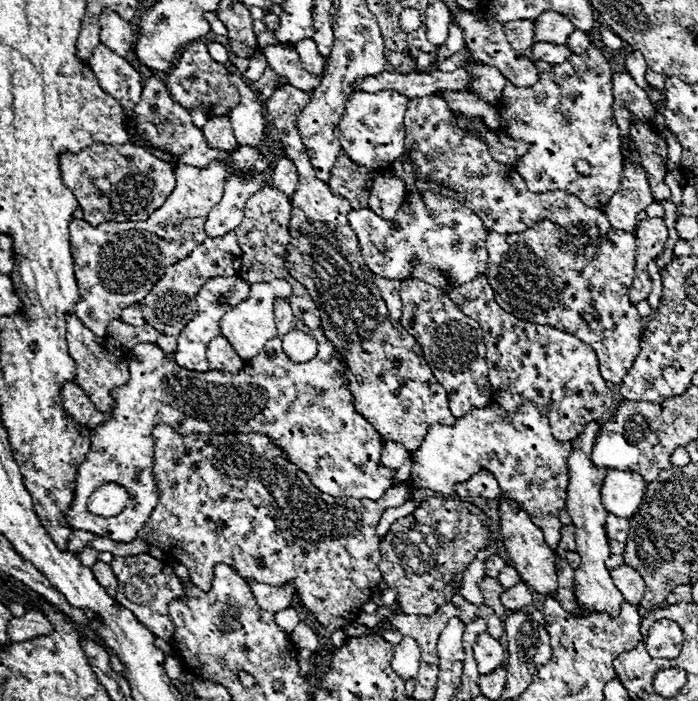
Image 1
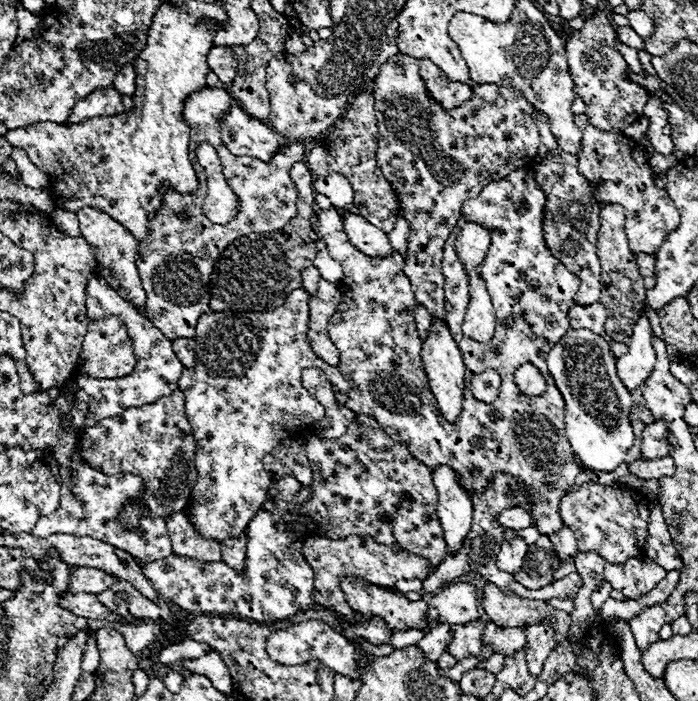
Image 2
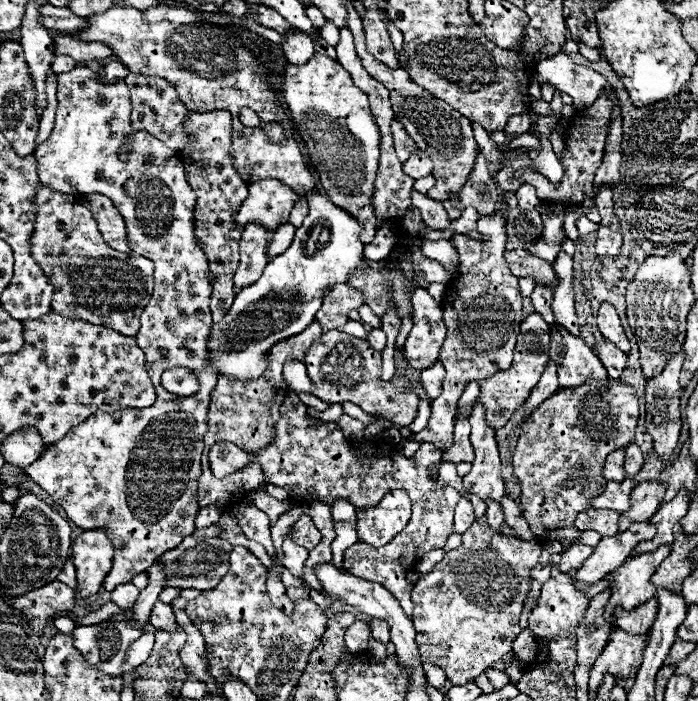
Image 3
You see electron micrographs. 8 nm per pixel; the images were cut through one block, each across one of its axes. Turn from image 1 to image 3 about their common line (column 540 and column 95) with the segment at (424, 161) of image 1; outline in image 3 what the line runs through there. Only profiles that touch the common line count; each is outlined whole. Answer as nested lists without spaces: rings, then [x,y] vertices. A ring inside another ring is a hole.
[[[82,194],[80,204],[84,204],[96,218],[100,234],[104,236],[104,242],[118,250],[118,252],[132,252],[126,244],[126,226],[124,226],[124,218],[120,216],[120,212],[116,210],[116,206],[112,204],[112,200],[108,196],[102,194]]]

